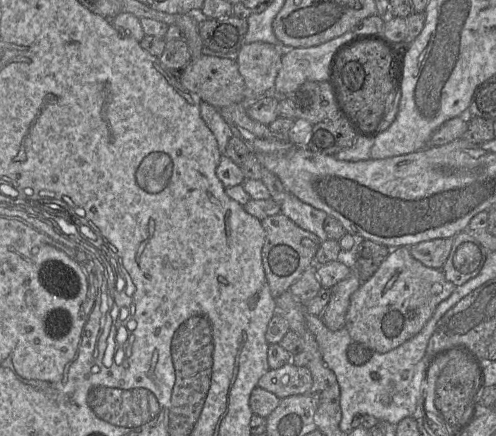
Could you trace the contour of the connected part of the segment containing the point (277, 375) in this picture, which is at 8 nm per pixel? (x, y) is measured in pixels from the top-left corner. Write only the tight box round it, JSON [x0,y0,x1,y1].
[257,363,313,399]

